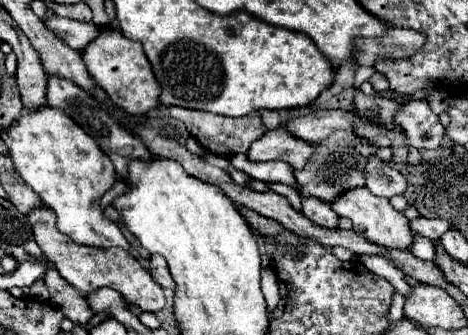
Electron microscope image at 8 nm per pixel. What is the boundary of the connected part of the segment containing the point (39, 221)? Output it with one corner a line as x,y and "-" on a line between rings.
34,208
28,214
28,220
34,230
34,238
38,246
42,248
42,254
46,260
58,268
58,274
74,288
78,288
84,296
96,292
98,288
114,288
116,292
122,294
126,304
138,306
142,312
158,312
164,308
164,290
152,280
148,270
142,268
142,264
124,248
114,248
114,250
100,250
100,248
88,248
80,246
76,242
70,242
66,236
62,236
56,228
56,216
50,208

